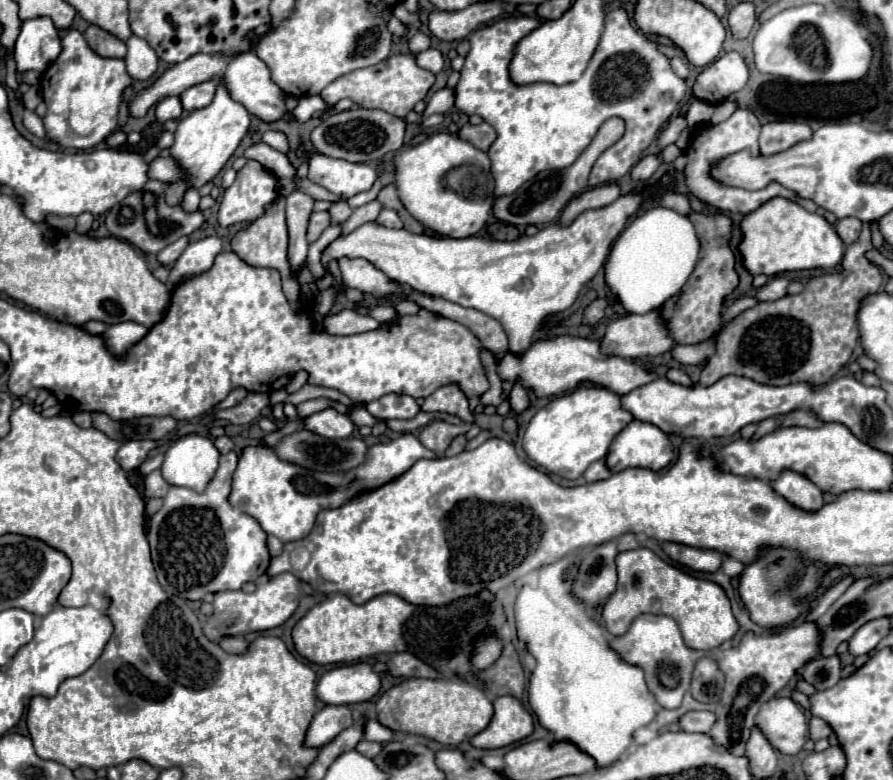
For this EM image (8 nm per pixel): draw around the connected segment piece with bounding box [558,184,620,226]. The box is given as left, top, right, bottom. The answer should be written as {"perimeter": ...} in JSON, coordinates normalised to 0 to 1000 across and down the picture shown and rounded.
{"perimeter":[[[676,236],[676,238],[667,238],[667,241],[661,241],[647,251],[643,251],[636,264],[629,269],[629,277],[627,277],[627,290],[636,290],[641,287],[647,274],[656,272],[656,269],[667,269],[667,267],[674,267],[674,264],[681,264],[685,262],[690,254],[694,251],[694,241],[690,236]]]}

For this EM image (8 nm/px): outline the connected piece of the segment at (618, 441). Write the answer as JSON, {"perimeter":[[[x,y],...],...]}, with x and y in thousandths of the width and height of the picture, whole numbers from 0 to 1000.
{"perimeter":[[[708,538],[694,551],[679,582],[679,597],[685,605],[701,600],[741,603],[753,592],[755,574],[748,559],[732,544]]]}

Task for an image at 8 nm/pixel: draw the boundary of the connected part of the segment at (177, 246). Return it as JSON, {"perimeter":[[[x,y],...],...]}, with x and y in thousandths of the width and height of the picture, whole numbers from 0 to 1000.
{"perimeter":[[[204,303],[204,305],[199,305],[197,310],[193,310],[190,315],[186,315],[184,321],[179,321],[177,323],[177,336],[181,338],[181,341],[193,341],[197,333],[199,333],[199,328],[204,326],[204,321],[211,315],[211,303]]]}

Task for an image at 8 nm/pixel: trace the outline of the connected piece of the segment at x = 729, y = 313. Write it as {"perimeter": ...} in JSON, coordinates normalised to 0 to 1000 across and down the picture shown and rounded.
{"perimeter":[[[833,379],[828,382],[820,392],[817,392],[810,404],[810,413],[816,414],[824,408],[829,401],[838,395],[844,394],[849,390],[849,385],[845,381]]]}

